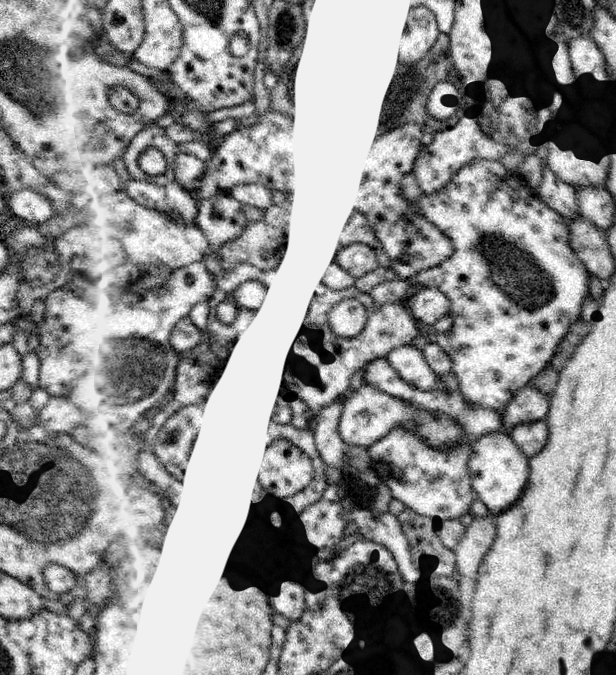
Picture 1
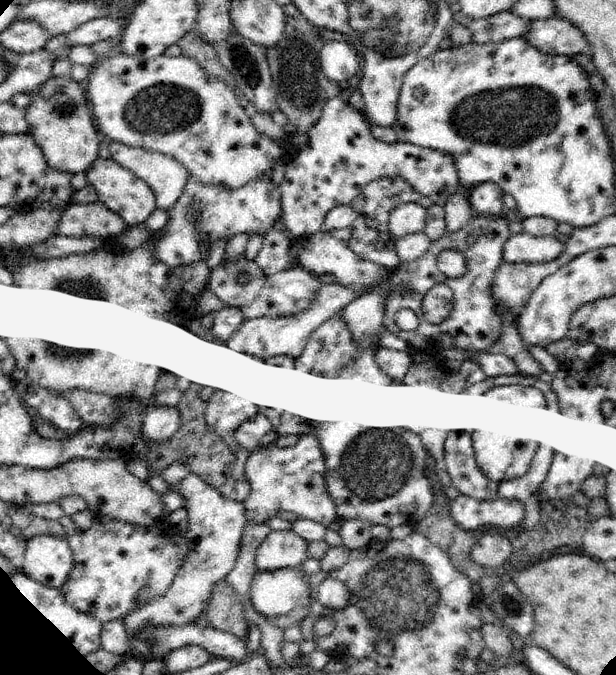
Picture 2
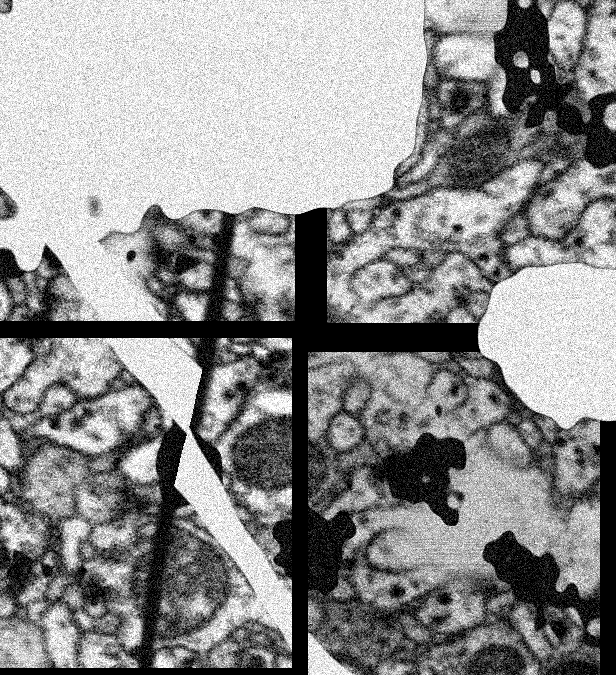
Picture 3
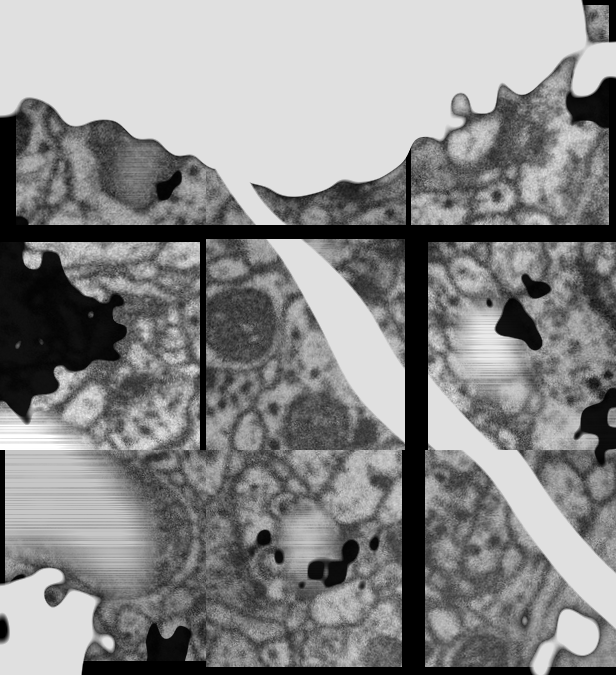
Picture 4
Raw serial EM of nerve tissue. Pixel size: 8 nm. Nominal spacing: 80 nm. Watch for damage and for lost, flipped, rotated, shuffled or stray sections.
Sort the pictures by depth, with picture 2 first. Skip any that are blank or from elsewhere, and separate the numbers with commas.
2, 1, 3, 4

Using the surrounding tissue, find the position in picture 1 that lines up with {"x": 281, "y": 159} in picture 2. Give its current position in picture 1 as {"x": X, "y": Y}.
{"x": 252, "y": 113}

